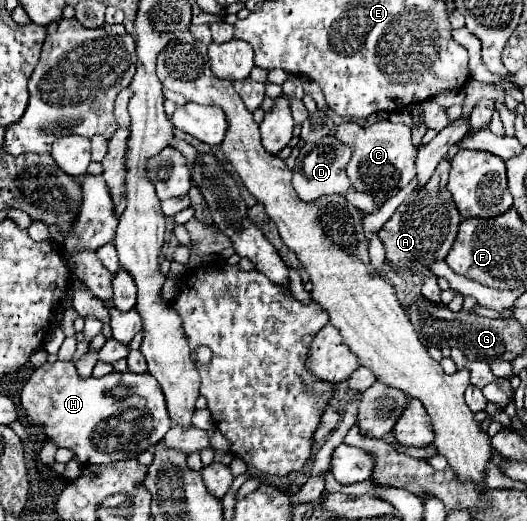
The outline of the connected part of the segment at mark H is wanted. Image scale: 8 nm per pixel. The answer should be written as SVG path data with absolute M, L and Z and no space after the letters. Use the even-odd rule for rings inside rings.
M55 361L55 363L43 363L33 371L29 381L25 383L21 391L21 405L27 411L27 419L31 423L43 425L45 435L53 439L59 447L67 447L75 451L81 463L111 463L121 459L133 459L139 457L143 451L157 445L163 435L171 429L171 419L165 409L165 397L161 391L161 385L151 373L109 373L101 379L89 377L85 381L79 379L75 365L67 361ZM147 413L151 417L151 423L147 423Z

